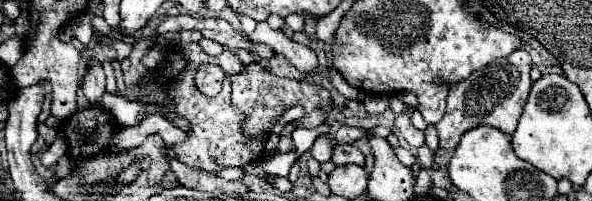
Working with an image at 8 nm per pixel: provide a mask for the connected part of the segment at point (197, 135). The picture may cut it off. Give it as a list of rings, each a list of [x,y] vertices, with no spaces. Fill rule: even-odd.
[[[181,43],[181,51],[189,61],[187,71],[183,71],[183,75],[173,85],[169,85],[169,91],[167,91],[165,97],[155,99],[157,105],[165,107],[161,111],[163,115],[165,115],[165,111],[169,111],[169,113],[175,113],[175,115],[183,115],[191,123],[191,133],[187,135],[187,141],[173,145],[177,159],[185,165],[199,167],[199,169],[205,169],[205,171],[211,171],[211,173],[217,173],[219,167],[247,165],[253,159],[253,155],[251,155],[249,147],[245,145],[245,135],[239,131],[239,121],[243,119],[243,115],[235,113],[235,109],[231,107],[231,101],[229,101],[231,99],[231,75],[243,71],[239,57],[235,57],[231,51],[223,51],[217,57],[209,57],[201,51],[201,47],[197,43]],[[201,65],[219,65],[225,71],[223,89],[221,89],[219,95],[207,97],[195,87],[193,77],[195,77],[197,69]]]

